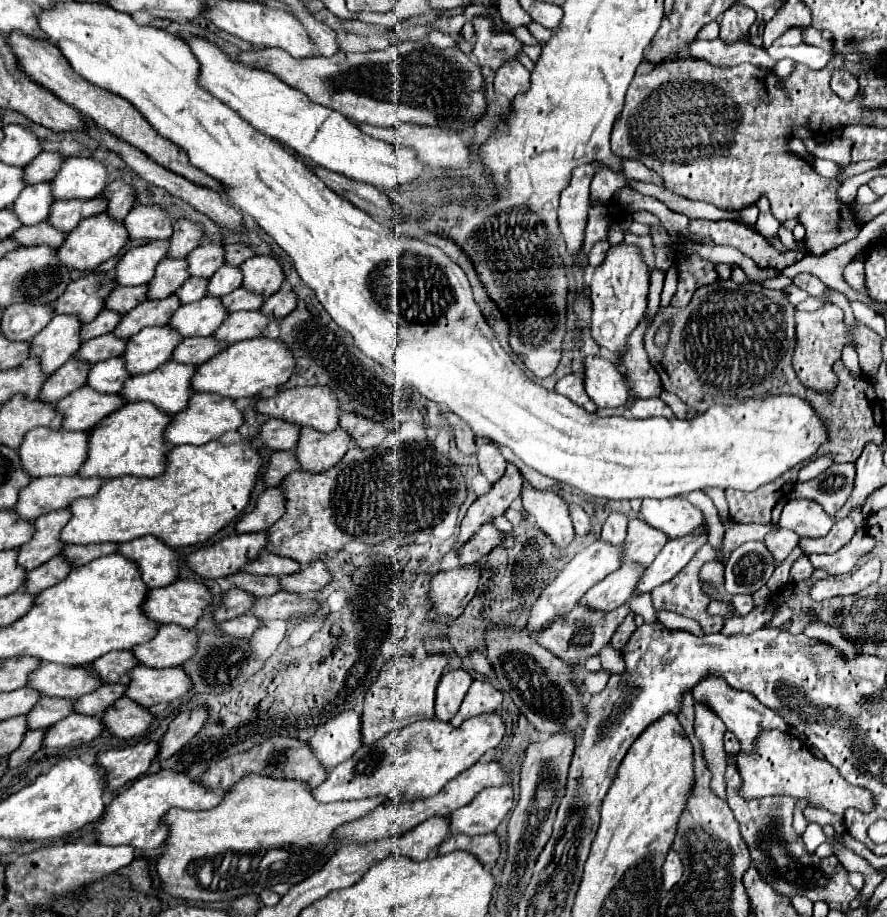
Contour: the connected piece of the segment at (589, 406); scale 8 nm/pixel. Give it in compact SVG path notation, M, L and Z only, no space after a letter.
M568 374L564 378L558 380L556 388L554 388L558 394L570 398L574 404L582 406L586 412L596 412L596 404L586 396L584 392L584 386L582 386L582 376L578 374Z

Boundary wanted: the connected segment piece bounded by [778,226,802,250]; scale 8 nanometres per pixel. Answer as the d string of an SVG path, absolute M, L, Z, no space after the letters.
M783 226L779 227L778 236L780 236L779 238L781 242L785 246L788 246L788 248L792 248L792 250L798 250L802 246L802 244L800 244L800 241L797 241L794 238L792 231L785 229Z

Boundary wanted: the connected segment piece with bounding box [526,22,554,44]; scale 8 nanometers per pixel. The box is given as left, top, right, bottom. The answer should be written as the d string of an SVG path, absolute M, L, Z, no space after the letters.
M530 22L526 28L528 28L528 30L530 30L530 34L532 34L538 42L542 42L542 44L544 44L544 42L548 42L548 40L552 38L552 34L554 34L554 30L546 30L544 26L538 26L536 22Z

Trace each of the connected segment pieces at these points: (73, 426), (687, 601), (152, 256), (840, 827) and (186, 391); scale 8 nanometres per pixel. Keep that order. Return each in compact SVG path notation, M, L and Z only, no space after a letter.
M82 386L62 398L56 406L64 414L62 428L66 430L92 430L102 418L120 410L126 400L120 394L98 394L90 386Z
M704 544L698 550L698 554L694 554L694 558L684 566L682 572L678 572L670 582L666 582L666 584L662 584L662 586L652 590L652 602L654 602L656 610L672 610L672 612L678 612L678 614L682 614L686 618L692 618L692 620L696 620L702 626L704 634L720 632L722 626L724 626L724 618L722 616L710 616L706 612L706 608L710 604L710 598L700 590L700 582L698 582L698 572L700 572L702 564L706 564L710 560L716 560L716 550L710 544Z
M152 240L144 246L130 248L116 266L116 282L120 286L148 284L154 278L158 262L168 254L168 240Z
M808 807L806 810L804 810L804 817L806 818L806 820L808 820L808 822L817 823L822 827L832 824L836 833L838 834L842 834L846 831L843 817L839 818L839 816L831 814L826 809L816 809L813 807Z
M170 360L156 368L154 372L128 378L120 394L128 402L150 400L160 410L168 414L178 414L188 406L190 394L194 394L192 388L194 372L196 366Z

